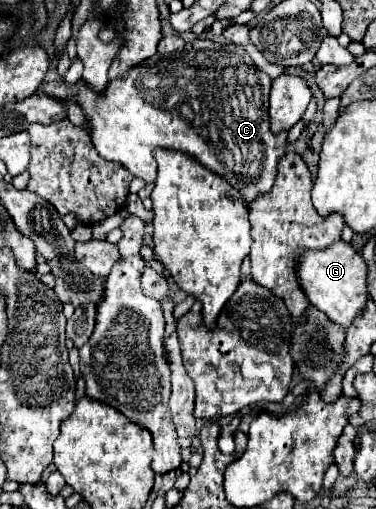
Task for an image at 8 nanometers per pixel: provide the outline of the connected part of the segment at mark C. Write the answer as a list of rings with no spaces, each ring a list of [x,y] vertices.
[[[198,39],[198,49],[186,45],[182,53],[172,53],[166,59],[154,55],[146,63],[130,69],[126,79],[110,81],[102,97],[90,91],[86,85],[80,85],[78,101],[84,115],[88,117],[92,143],[100,157],[104,157],[106,161],[120,163],[134,177],[140,177],[146,183],[154,183],[154,149],[162,147],[182,151],[212,173],[224,177],[242,193],[246,205],[250,205],[260,195],[270,193],[278,173],[278,159],[286,153],[286,133],[272,135],[266,115],[270,83],[272,79],[254,65],[244,47],[222,47],[214,41]]]

